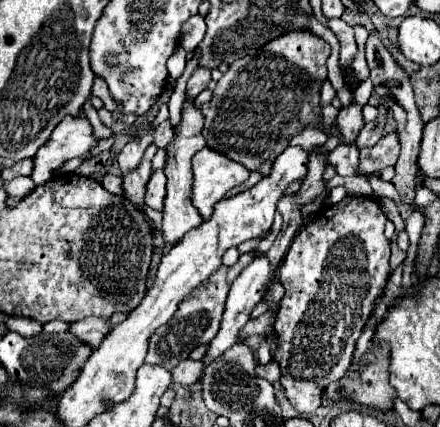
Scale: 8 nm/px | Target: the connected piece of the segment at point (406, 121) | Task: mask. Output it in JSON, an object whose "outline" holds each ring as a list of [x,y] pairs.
{"outline":[[[371,32],[369,38],[367,38],[367,44],[365,44],[365,54],[367,54],[367,64],[371,68],[371,80],[375,84],[375,92],[377,96],[381,98],[381,102],[393,112],[395,120],[397,120],[397,134],[399,134],[399,140],[401,140],[401,156],[395,164],[395,176],[393,176],[393,184],[395,188],[399,190],[403,202],[411,204],[411,198],[413,198],[413,188],[417,186],[417,156],[419,156],[419,148],[421,148],[421,136],[423,136],[423,118],[421,118],[421,112],[415,104],[415,98],[413,98],[413,88],[411,88],[411,78],[409,74],[395,62],[393,54],[389,52],[389,48],[383,44],[383,40],[379,38],[379,32]]]}

